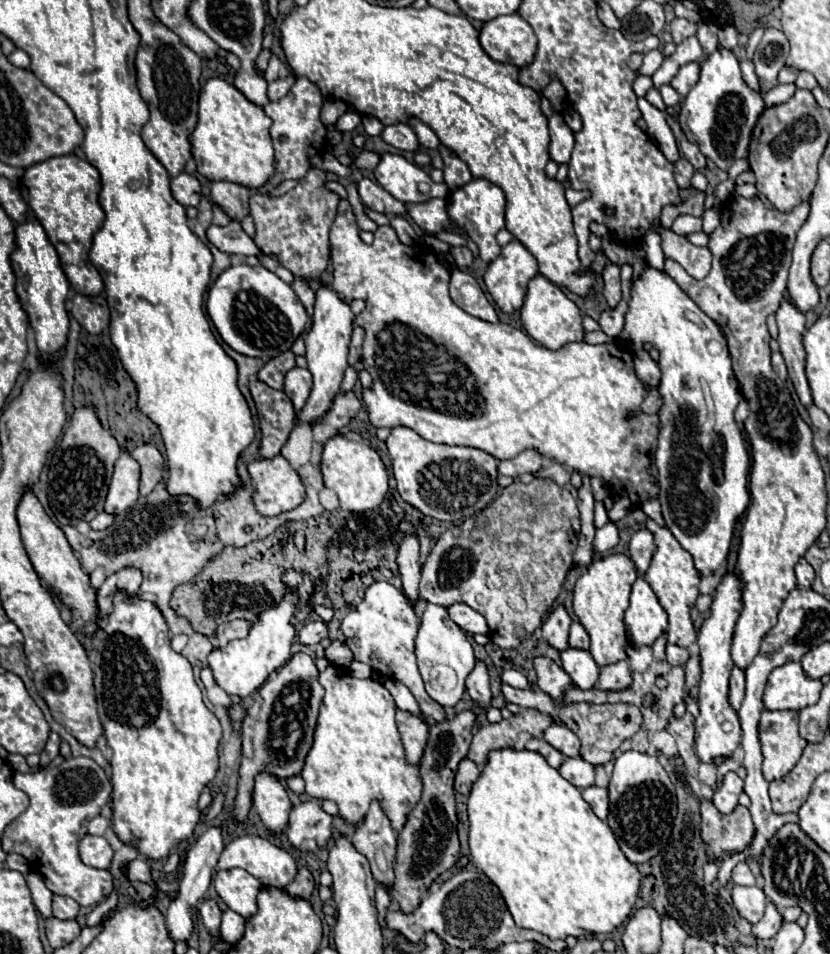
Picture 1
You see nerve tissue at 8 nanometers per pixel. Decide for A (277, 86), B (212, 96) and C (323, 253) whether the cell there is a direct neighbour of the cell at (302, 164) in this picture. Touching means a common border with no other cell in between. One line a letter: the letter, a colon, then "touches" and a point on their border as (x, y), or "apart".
A: touches (287, 92)
B: touches (273, 147)
C: touches (303, 176)

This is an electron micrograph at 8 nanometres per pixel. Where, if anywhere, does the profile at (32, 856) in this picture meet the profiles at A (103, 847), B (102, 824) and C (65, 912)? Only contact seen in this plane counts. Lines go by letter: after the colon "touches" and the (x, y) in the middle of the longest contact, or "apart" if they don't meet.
A: touches (83, 861)
B: touches (91, 819)
C: touches (69, 897)

